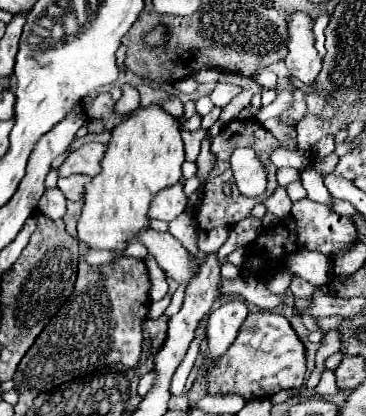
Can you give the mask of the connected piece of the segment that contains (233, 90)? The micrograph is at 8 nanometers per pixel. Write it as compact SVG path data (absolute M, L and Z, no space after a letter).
M218 82L218 86L216 86L214 92L210 94L210 98L212 98L214 106L226 106L238 93L238 87Z

